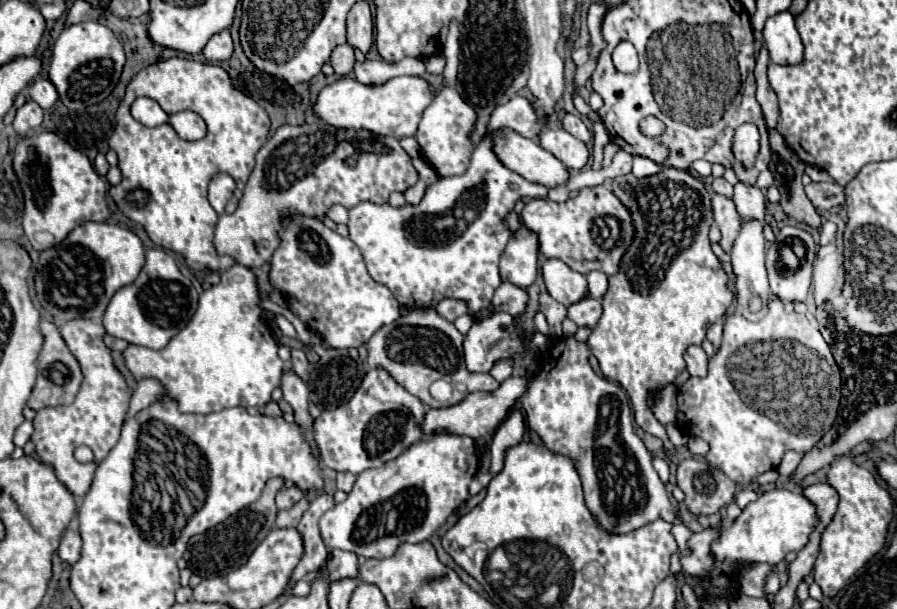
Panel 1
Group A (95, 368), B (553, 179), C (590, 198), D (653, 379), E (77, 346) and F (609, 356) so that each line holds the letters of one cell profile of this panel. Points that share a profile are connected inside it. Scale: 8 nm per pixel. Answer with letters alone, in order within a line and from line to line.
A E
B
C
D F

